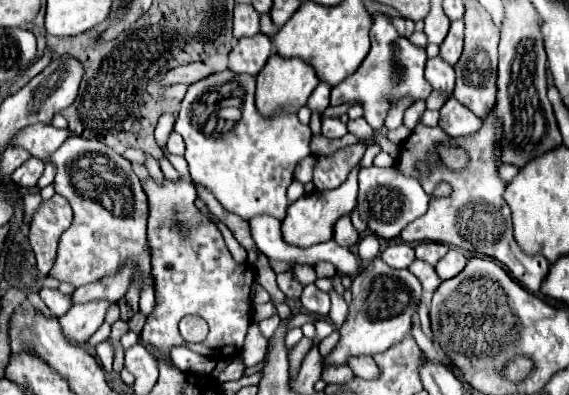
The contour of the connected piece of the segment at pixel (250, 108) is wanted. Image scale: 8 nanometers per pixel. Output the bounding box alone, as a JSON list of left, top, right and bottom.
[174,70,312,220]

